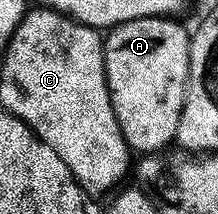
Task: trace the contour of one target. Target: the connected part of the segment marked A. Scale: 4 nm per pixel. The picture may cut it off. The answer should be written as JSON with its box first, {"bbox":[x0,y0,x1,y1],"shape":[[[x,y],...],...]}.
{"bbox":[104,18,190,156],"shape":[[[140,18],[112,27],[104,39],[105,79],[119,128],[130,151],[141,156],[153,156],[156,150],[172,143],[177,136],[179,116],[185,103],[185,89],[189,83],[190,31],[173,18]]]}

